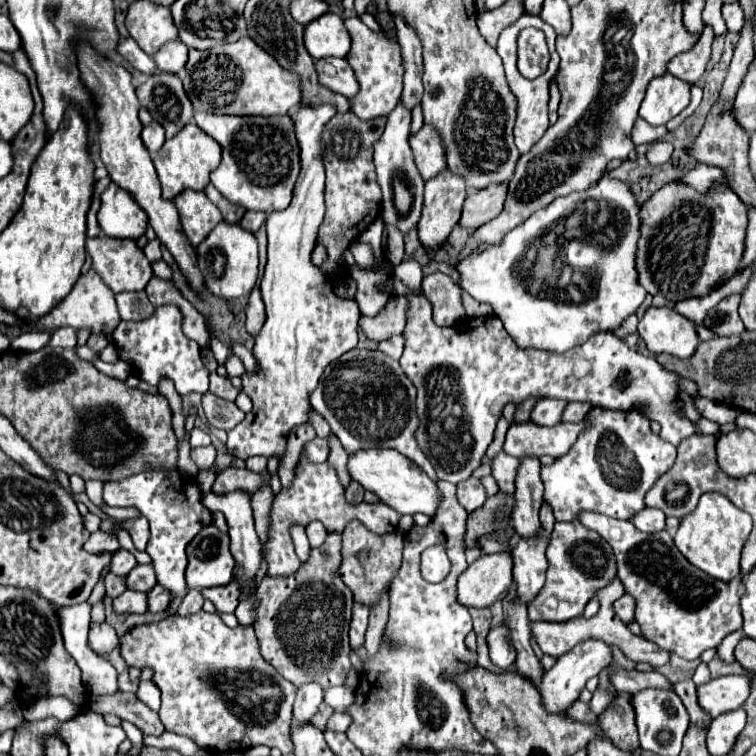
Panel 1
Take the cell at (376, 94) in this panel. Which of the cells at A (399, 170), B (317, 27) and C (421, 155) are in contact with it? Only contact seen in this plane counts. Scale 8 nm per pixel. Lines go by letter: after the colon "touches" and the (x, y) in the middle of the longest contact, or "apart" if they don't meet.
A: touches (393, 108)
B: touches (349, 37)
C: apart

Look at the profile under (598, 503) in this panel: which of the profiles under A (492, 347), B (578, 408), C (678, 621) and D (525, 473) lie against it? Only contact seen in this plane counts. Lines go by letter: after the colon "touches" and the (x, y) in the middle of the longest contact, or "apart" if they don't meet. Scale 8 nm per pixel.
A: touches (622, 412)
B: touches (585, 414)
C: touches (604, 514)
D: touches (542, 483)

